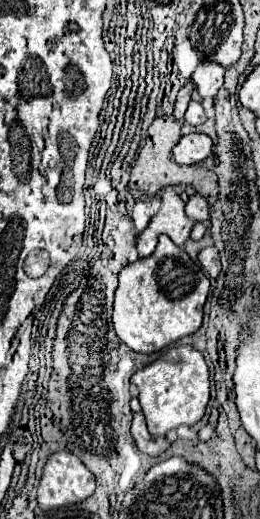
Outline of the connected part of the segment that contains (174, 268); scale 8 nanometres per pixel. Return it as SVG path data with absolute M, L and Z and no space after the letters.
M166 234L160 236L156 250L148 258L140 258L132 264L126 264L118 274L118 288L114 294L114 330L116 336L134 352L152 354L164 346L176 342L182 336L194 334L202 324L202 308L210 290L210 282L204 276L202 268L196 266L190 256L178 248Z

